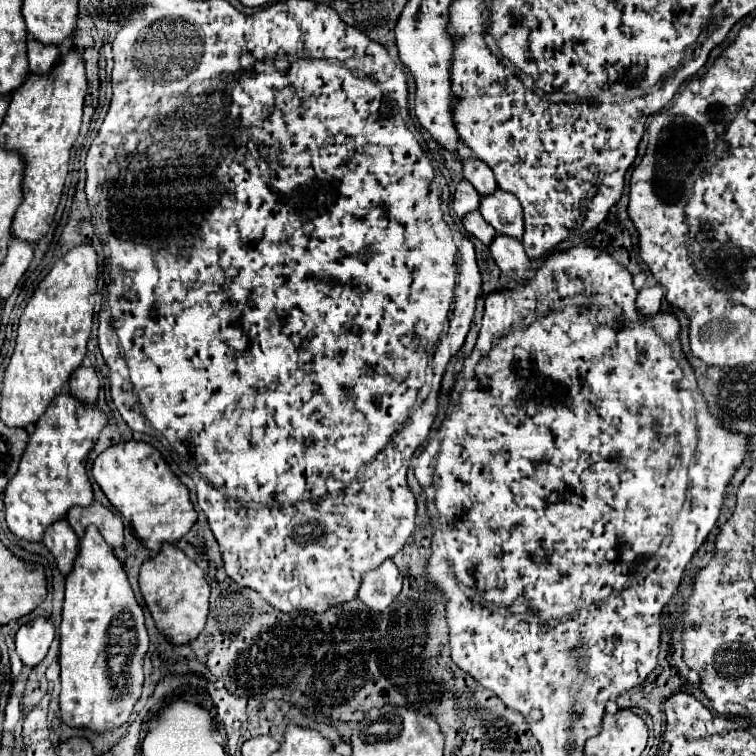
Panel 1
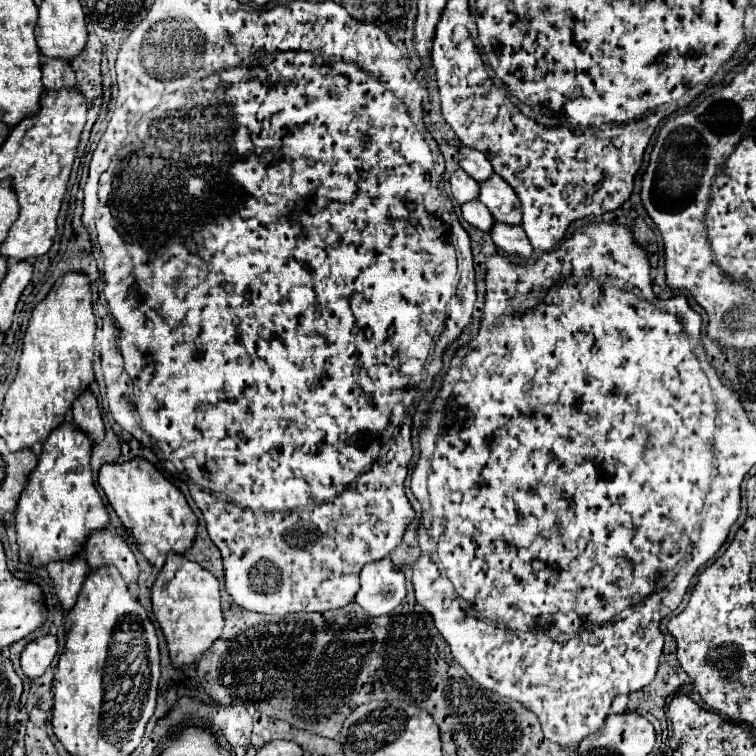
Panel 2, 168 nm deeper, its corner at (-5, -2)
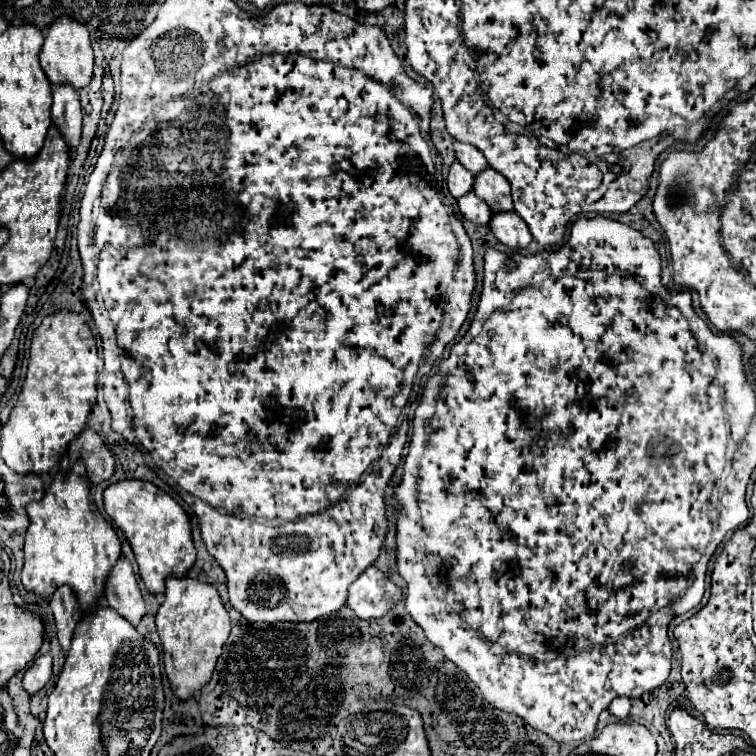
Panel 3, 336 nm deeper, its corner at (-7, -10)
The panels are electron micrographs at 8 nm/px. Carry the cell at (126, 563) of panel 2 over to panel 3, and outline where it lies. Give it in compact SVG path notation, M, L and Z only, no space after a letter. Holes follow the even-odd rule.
M118 560L116 568L112 570L112 576L108 578L108 588L106 588L106 602L132 626L138 626L140 620L144 618L146 614L144 600L128 560Z

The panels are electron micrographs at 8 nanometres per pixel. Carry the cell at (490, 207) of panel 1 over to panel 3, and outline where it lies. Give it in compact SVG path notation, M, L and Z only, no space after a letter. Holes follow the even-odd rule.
M490 166L486 170L482 170L480 174L474 176L472 190L494 212L510 212L510 210L514 210L512 196L510 196L510 182L500 172L496 172Z

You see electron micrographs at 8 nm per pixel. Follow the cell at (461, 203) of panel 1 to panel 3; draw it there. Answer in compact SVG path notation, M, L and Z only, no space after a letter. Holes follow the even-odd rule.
M454 160L450 170L448 170L448 178L446 178L450 194L454 198L464 196L466 192L472 190L472 180L474 180L474 174L470 170L466 170L458 160Z

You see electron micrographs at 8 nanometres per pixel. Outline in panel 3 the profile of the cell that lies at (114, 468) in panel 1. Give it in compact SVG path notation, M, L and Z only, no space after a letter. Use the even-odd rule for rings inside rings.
M122 480L118 484L110 484L104 490L104 510L112 518L114 526L118 530L122 530L126 540L130 542L132 552L134 552L136 562L138 562L138 574L140 574L140 578L150 594L162 594L166 578L170 578L170 576L182 578L192 568L192 564L196 560L196 548L192 544L190 518L176 500L172 500L162 490L158 490L154 484L144 482L144 480Z

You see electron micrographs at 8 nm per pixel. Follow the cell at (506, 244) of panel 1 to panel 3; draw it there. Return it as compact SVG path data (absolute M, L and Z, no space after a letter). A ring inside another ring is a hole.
M498 212L490 220L494 236L508 248L524 248L532 242L526 222L516 212Z

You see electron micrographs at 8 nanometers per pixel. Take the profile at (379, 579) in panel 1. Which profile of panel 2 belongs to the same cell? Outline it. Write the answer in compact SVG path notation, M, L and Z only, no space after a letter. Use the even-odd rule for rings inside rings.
M390 558L372 562L360 572L360 590L356 602L370 616L390 614L406 598L406 578Z

